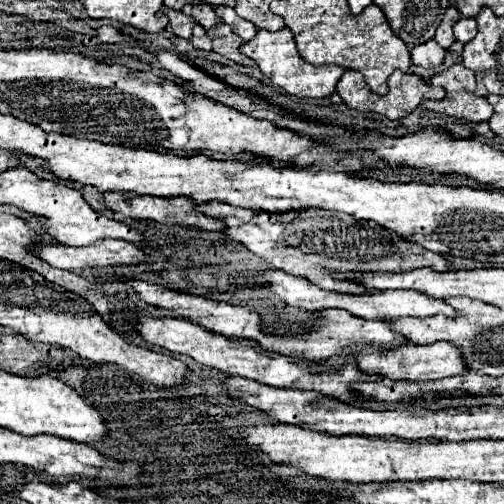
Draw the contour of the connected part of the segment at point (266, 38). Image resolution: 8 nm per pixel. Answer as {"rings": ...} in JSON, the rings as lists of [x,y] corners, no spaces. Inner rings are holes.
{"rings":[[[283,27],[281,31],[275,31],[275,33],[259,29],[257,35],[241,47],[241,53],[245,57],[253,59],[257,63],[257,67],[261,69],[261,73],[273,85],[279,85],[281,89],[285,89],[289,95],[295,95],[295,97],[319,99],[319,97],[333,95],[335,87],[337,87],[337,81],[341,79],[341,75],[345,71],[345,69],[341,69],[337,65],[321,65],[321,67],[317,67],[317,65],[311,65],[311,63],[303,61],[301,55],[297,53],[293,33],[287,27]]]}

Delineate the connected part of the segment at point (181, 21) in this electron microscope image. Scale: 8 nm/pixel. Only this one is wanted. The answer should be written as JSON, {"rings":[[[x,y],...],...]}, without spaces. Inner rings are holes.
{"rings":[[[169,9],[167,17],[169,17],[169,25],[171,25],[171,29],[173,29],[173,33],[175,33],[177,37],[191,39],[191,29],[193,29],[195,21],[193,21],[189,15],[185,15],[183,11],[173,11],[173,9]]]}

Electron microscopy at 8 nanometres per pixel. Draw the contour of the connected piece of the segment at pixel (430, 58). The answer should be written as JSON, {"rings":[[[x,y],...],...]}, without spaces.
{"rings":[[[431,39],[429,43],[421,43],[421,45],[413,47],[413,49],[411,49],[411,59],[413,59],[415,65],[425,67],[425,69],[429,69],[429,67],[439,67],[439,65],[443,63],[443,59],[445,59],[445,49],[439,47],[439,45]]]}

